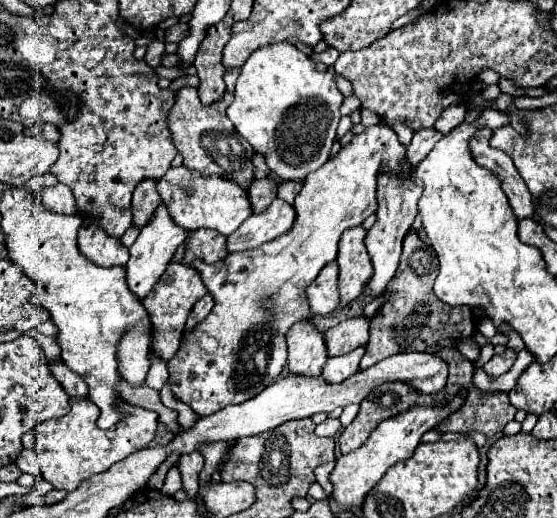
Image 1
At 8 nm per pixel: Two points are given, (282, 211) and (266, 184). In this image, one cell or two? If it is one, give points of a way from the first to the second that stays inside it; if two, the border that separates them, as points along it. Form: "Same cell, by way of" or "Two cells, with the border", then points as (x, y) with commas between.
Two cells, with the border (253, 213), (261, 214), (262, 212), (264, 212), (264, 210), (266, 210), (266, 208), (268, 208), (268, 206), (270, 206), (270, 204), (277, 197)

